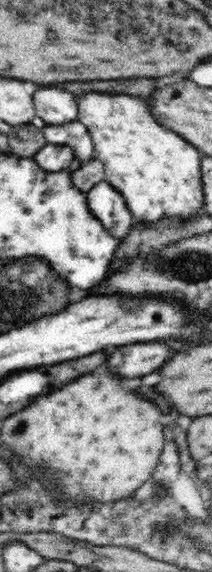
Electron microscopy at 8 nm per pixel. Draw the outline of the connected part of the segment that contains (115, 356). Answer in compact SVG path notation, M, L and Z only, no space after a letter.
M148 342L148 344L127 344L122 348L110 350L106 366L126 378L136 378L144 376L150 372L156 372L166 360L168 360L168 346L158 344L158 342Z

